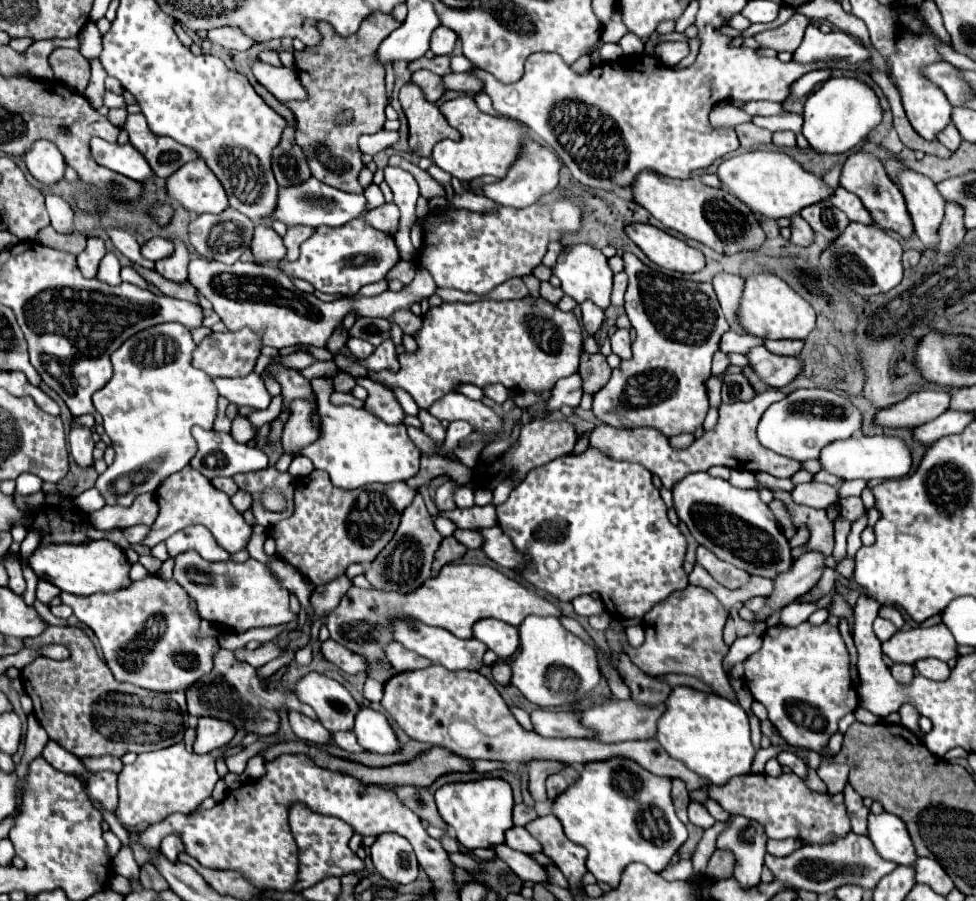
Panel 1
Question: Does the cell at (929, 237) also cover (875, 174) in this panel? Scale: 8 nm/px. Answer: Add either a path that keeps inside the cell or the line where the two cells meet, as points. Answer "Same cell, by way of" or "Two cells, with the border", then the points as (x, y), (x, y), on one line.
Two cells, with the border (899, 185), (899, 189), (901, 189), (902, 194), (904, 195), (909, 215), (912, 217), (914, 234)

